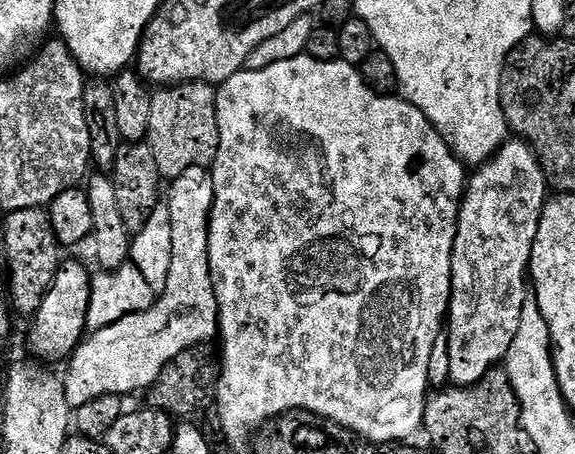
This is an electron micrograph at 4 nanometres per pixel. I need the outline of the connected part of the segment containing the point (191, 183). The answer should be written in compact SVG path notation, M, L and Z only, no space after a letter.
M204 168L192 169L189 173L185 173L179 178L171 181L167 189L167 204L169 206L169 214L171 215L171 275L167 279L167 287L165 292L160 294L153 302L153 308L143 311L142 313L132 313L123 319L119 319L114 325L108 325L102 329L90 332L88 336L82 340L74 351L73 356L67 362L65 375L63 374L63 382L66 389L66 399L69 400L70 406L74 410L83 407L83 403L91 403L91 399L99 399L108 393L118 395L126 395L125 393L133 393L136 389L141 391L148 390L149 386L157 381L158 375L163 371L163 367L167 367L167 363L171 363L171 359L175 359L175 355L179 355L183 351L187 351L193 345L199 345L208 342L210 339L218 336L219 330L217 327L217 296L215 295L215 287L213 286L213 276L211 275L211 263L209 262L209 216L213 210L213 200L215 199L215 187L213 186L212 176Z

